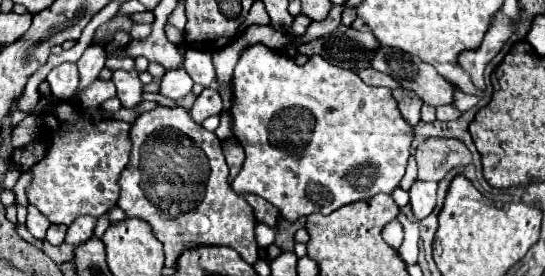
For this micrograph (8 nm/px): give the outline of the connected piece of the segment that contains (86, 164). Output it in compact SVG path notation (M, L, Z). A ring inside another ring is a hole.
M62 101L54 107L59 107L53 113L60 126L50 131L50 149L46 157L32 167L34 179L28 187L28 201L36 205L50 223L70 225L80 215L100 217L116 207L118 201L118 175L128 165L132 149L128 139L130 123L118 119L88 123L81 109L70 102ZM75 124L77 129L68 127Z

